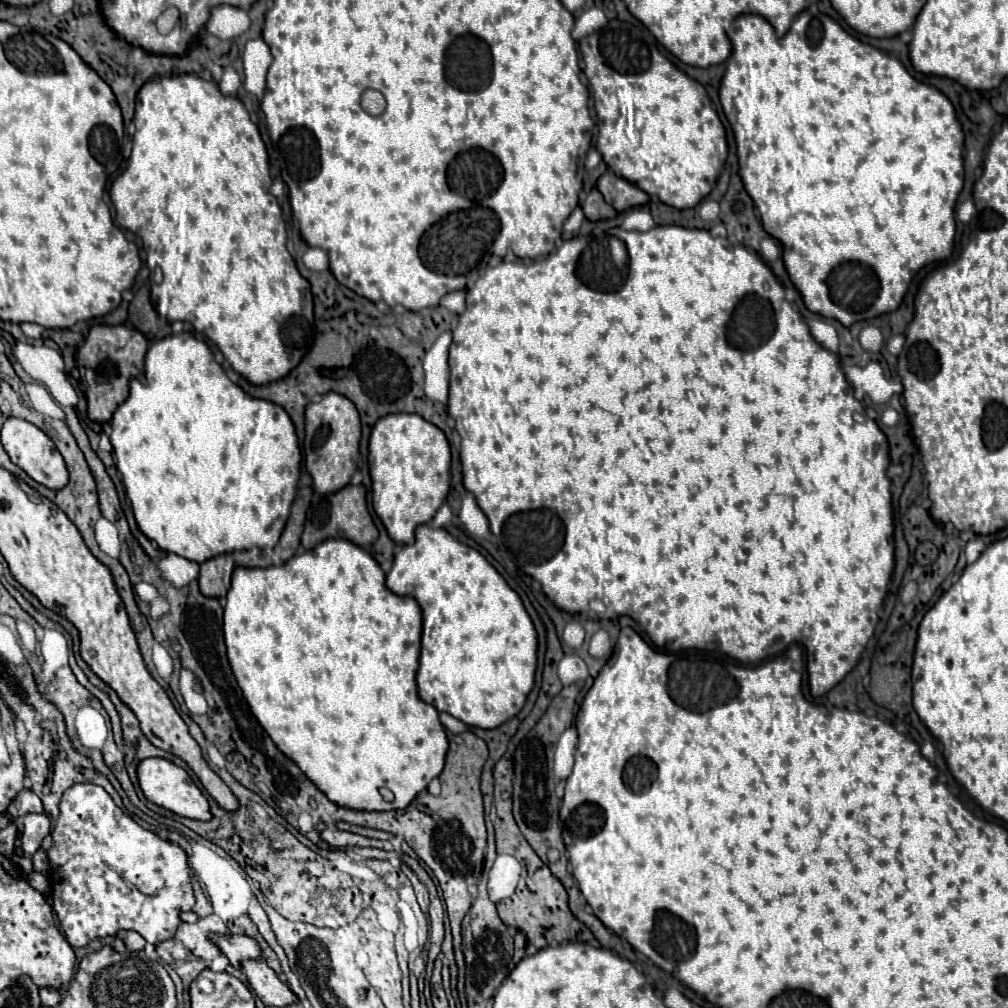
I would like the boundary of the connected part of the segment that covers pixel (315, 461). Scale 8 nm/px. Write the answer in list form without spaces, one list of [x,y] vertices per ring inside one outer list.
[[[328,392],[322,396],[320,402],[310,402],[306,406],[306,438],[304,438],[304,460],[306,460],[306,470],[312,474],[314,480],[314,490],[320,494],[332,494],[342,490],[346,484],[350,484],[350,478],[356,470],[356,460],[360,458],[360,416],[356,406],[342,394]]]

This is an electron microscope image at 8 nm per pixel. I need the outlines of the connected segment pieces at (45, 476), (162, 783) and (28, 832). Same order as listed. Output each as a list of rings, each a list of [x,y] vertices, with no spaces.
[[[8,418],[2,428],[2,446],[12,458],[14,464],[18,464],[28,476],[32,476],[38,484],[44,484],[52,490],[60,490],[68,482],[68,470],[64,464],[62,454],[56,450],[54,442],[34,424],[22,420],[22,418]]]
[[[146,758],[146,762],[140,762],[140,766],[138,766],[138,780],[140,780],[140,788],[142,788],[144,796],[150,802],[154,802],[178,816],[186,816],[186,818],[194,818],[194,820],[210,820],[212,818],[206,796],[194,784],[194,780],[188,776],[188,772],[182,770],[180,766],[164,760],[164,758]]]
[[[26,814],[24,816],[24,832],[20,836],[22,850],[28,856],[32,856],[40,848],[42,840],[48,832],[50,832],[50,820],[46,814]]]

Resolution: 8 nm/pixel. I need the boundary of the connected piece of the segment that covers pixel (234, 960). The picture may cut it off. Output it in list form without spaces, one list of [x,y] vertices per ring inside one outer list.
[[[222,934],[222,936],[214,938],[214,942],[218,942],[220,950],[228,956],[228,960],[234,968],[240,968],[244,960],[260,960],[262,958],[260,944],[250,936]]]

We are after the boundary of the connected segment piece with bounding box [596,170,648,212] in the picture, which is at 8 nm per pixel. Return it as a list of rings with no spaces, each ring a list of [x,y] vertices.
[[[610,170],[598,178],[596,186],[602,192],[602,196],[606,198],[606,202],[610,202],[618,212],[626,212],[634,206],[642,206],[648,202],[648,194],[644,190],[640,190],[636,184],[616,176]]]

